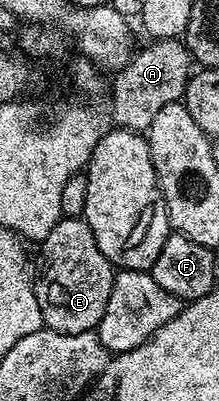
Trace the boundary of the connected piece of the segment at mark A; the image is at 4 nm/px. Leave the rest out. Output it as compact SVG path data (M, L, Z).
M180 39L153 40L146 48L138 47L127 62L127 66L123 66L121 71L112 77L113 97L109 100L109 112L114 120L112 123L118 128L127 128L130 132L148 133L155 114L159 114L163 106L178 103L184 97L185 87L191 75L189 64L191 65L189 49Z

